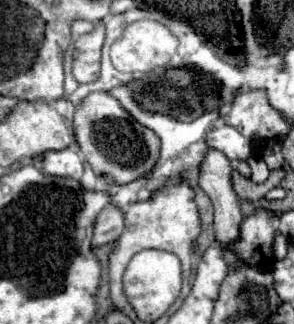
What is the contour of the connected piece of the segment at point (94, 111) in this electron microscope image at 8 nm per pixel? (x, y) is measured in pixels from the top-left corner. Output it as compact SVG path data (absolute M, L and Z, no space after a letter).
M92 93L88 95L82 105L76 109L74 115L74 133L76 141L94 169L96 175L106 175L116 185L132 183L134 179L148 177L158 161L160 153L160 139L158 135L140 125L122 105L108 93Z

